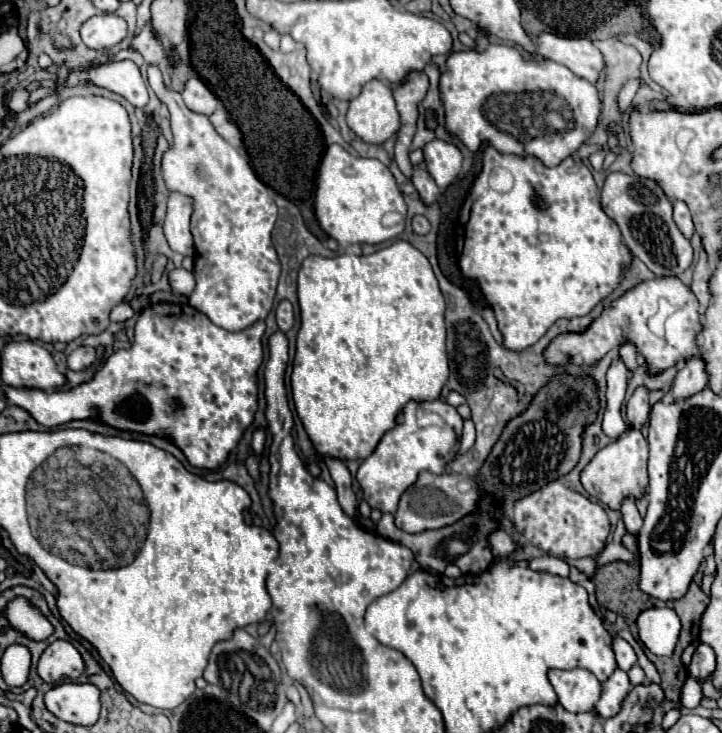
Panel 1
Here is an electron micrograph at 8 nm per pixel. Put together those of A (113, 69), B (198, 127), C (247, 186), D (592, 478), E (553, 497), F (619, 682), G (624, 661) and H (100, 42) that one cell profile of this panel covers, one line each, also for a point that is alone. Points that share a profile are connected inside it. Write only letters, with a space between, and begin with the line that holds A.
A
B C
D
E
F
G
H

